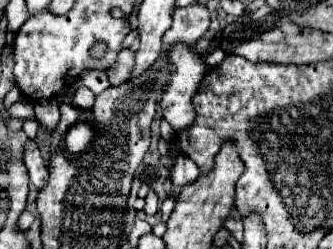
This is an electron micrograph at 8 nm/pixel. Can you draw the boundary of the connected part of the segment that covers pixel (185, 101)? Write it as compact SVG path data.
M175 45L169 51L171 79L160 102L162 114L175 131L189 129L195 123L195 109L191 97L203 79L205 65L185 45Z

